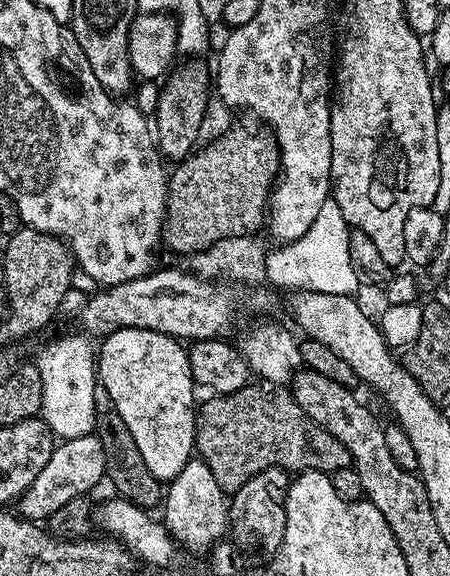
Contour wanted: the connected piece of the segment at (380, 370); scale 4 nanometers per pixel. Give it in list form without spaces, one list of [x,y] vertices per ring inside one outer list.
[[[311,292],[297,299],[300,299],[296,303],[299,325],[318,341],[319,346],[329,348],[348,363],[359,382],[381,397],[382,387],[378,387],[378,383],[390,383],[390,371],[400,371],[404,365],[394,359],[395,354],[387,346],[377,322],[364,313],[353,296]]]

